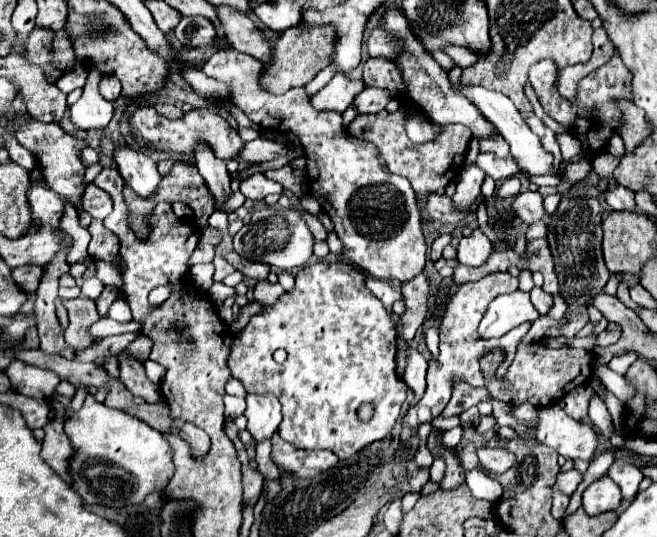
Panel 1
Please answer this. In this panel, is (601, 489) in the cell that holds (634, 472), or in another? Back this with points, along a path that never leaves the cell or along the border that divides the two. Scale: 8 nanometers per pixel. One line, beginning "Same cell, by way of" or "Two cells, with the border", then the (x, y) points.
Two cells, with the border (607, 474), (619, 486), (619, 489), (622, 493), (622, 501)

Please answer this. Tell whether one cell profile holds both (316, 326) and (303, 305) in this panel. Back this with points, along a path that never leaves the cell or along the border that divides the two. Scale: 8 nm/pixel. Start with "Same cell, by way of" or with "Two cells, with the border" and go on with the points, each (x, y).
Same cell, by way of (307, 320)

